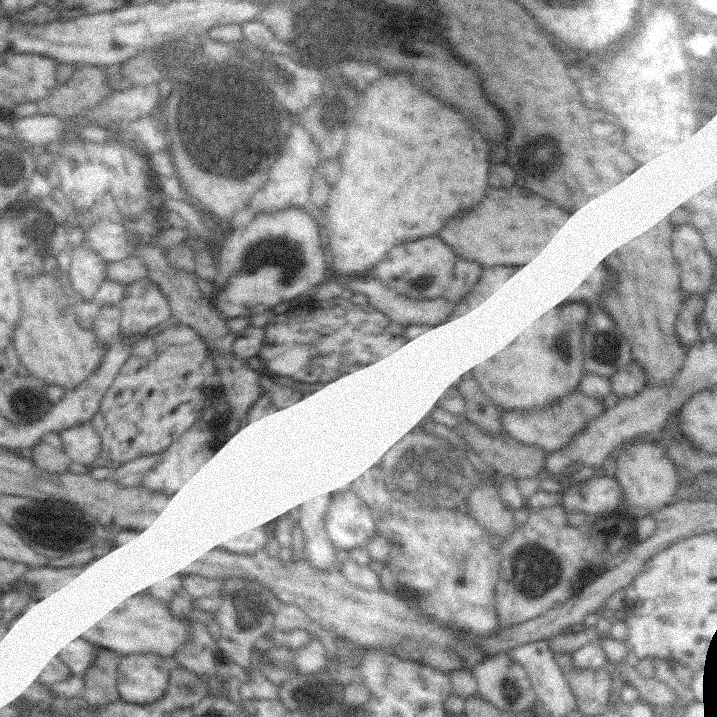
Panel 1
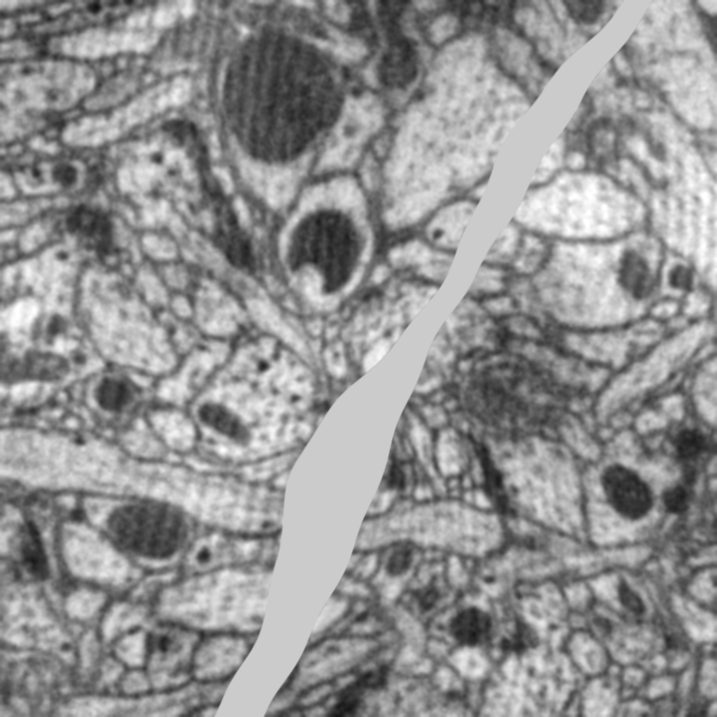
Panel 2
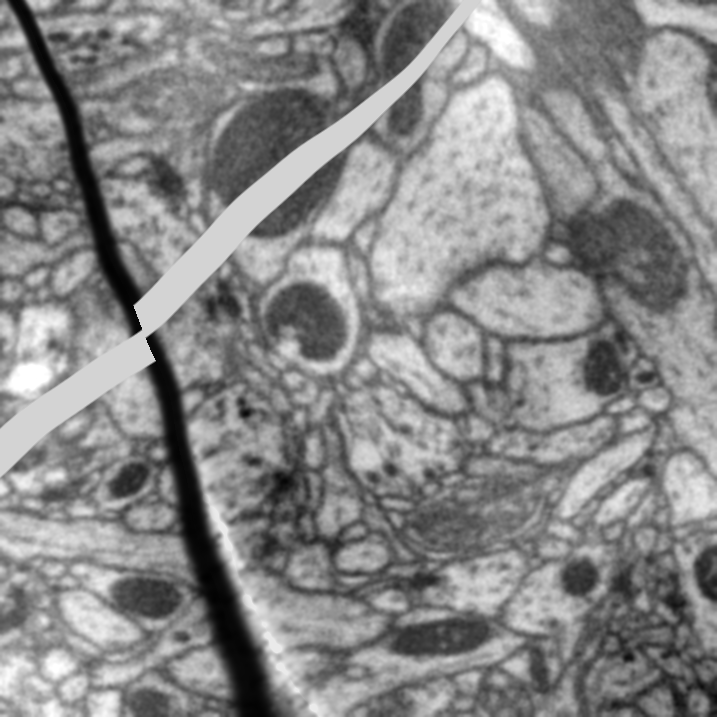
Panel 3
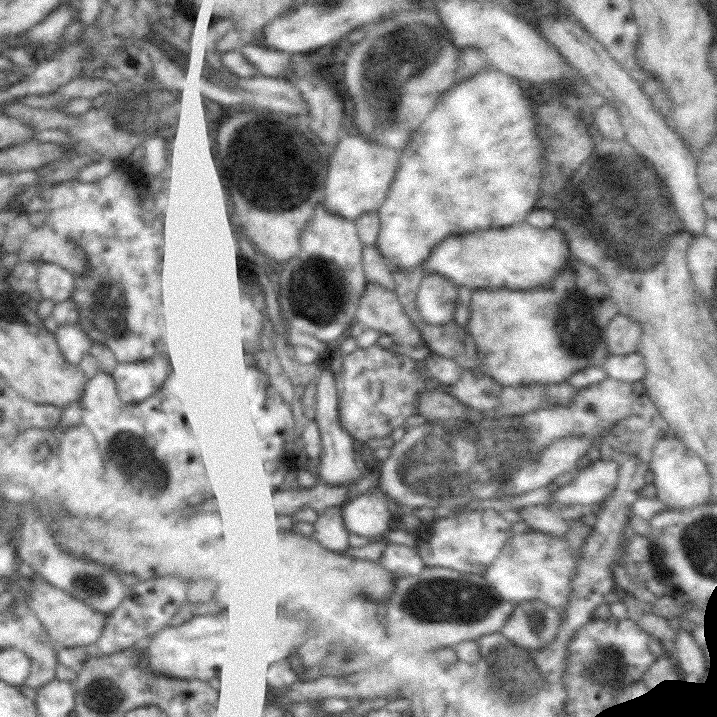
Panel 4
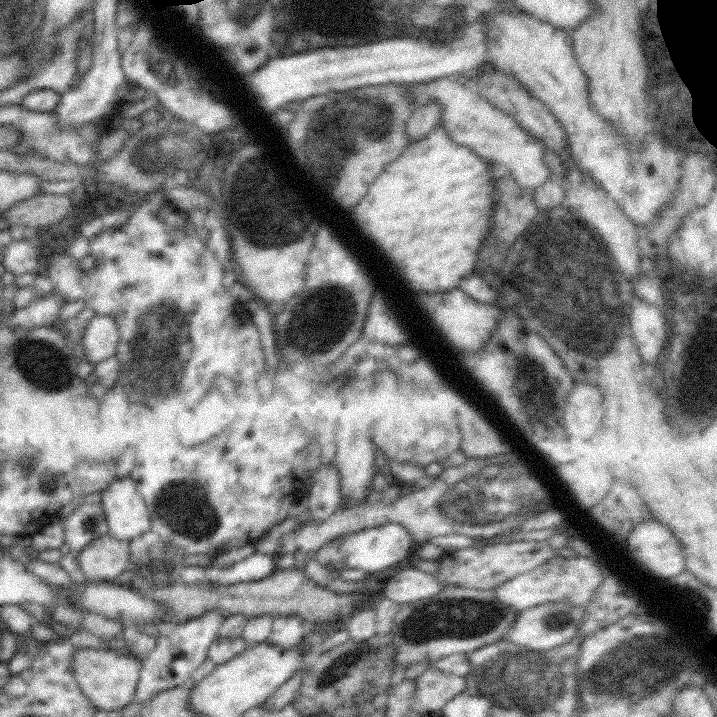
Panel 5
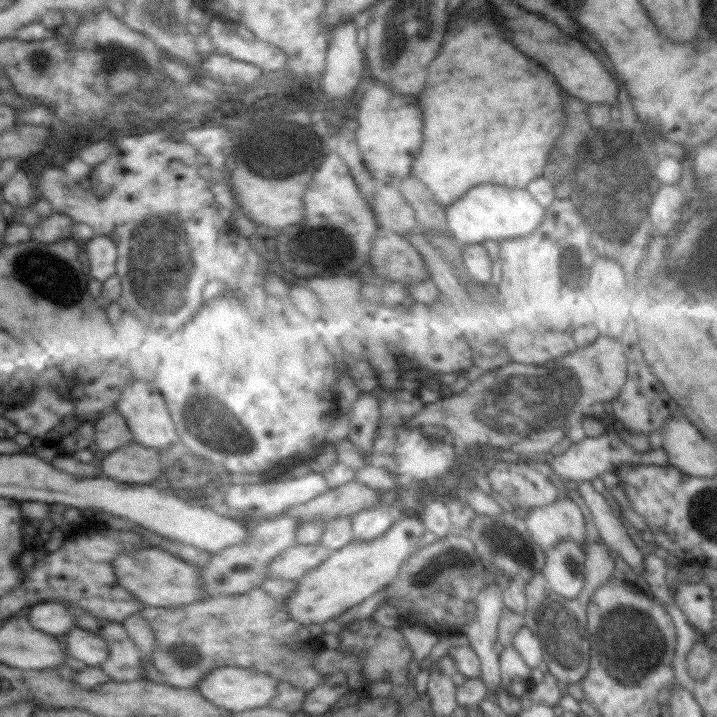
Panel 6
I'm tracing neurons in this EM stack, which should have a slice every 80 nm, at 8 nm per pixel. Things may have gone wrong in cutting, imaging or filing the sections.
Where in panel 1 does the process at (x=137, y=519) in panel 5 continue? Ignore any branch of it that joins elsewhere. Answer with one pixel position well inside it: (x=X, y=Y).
(x=80, y=441)

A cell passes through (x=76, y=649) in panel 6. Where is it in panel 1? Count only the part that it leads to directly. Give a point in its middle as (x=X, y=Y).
(x=76, y=654)

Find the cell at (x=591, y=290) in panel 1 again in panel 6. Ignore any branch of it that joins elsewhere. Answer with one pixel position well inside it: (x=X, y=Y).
(x=492, y=213)

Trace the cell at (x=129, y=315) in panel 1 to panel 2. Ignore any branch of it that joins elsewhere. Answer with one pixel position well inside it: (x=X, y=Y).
(x=220, y=314)

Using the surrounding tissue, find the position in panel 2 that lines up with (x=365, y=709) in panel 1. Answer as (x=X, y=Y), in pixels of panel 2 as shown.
(x=511, y=628)

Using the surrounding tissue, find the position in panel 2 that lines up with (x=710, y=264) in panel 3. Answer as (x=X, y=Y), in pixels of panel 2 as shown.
(x=708, y=152)

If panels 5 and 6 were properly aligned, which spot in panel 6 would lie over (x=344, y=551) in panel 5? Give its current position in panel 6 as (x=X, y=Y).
(x=400, y=456)

